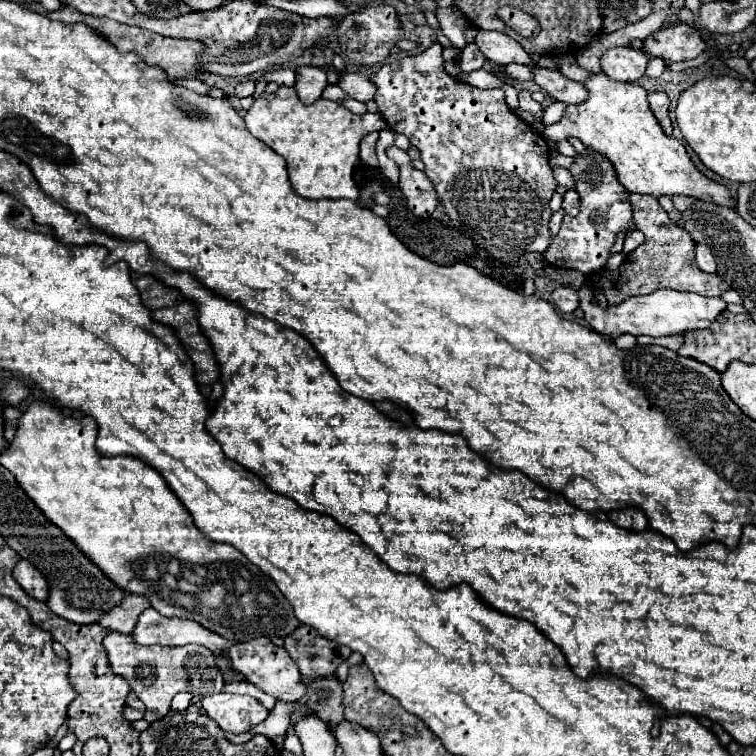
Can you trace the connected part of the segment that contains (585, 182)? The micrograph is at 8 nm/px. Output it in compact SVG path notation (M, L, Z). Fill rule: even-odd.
M589 149L585 155L577 155L569 171L575 179L575 189L579 191L581 197L581 211L577 217L569 217L569 215L563 217L561 229L553 237L553 243L543 253L543 257L547 263L557 267L577 269L581 273L593 273L605 267L611 255L611 247L615 243L615 235L621 229L629 229L629 227L635 229L631 221L631 207L629 201L625 199L627 189L617 181L613 165L605 157L595 155Z

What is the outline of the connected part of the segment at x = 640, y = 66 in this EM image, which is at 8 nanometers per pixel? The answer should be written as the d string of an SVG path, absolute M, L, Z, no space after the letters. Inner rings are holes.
M613 47L601 57L601 69L607 77L623 83L635 83L645 75L649 57L641 49Z

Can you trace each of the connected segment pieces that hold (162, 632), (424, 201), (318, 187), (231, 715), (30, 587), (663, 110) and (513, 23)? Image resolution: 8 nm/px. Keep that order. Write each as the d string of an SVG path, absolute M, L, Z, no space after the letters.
M153 607L145 609L139 615L139 621L131 631L131 637L135 639L137 645L145 645L145 647L197 643L197 645L205 645L213 653L227 651L233 645L233 641L221 639L221 635L213 631L205 631L205 627L201 627L199 623L193 623L189 619L163 617Z
M391 145L385 153L399 165L399 187L405 193L409 209L419 217L429 217L429 213L433 213L439 205L433 183L427 179L423 171L417 171L411 165L407 151Z
M279 87L277 93L261 95L253 107L245 115L247 129L261 139L265 145L269 145L277 155L281 155L287 161L287 171L291 185L295 193L311 199L351 199L357 201L359 187L353 181L353 169L359 161L359 141L369 135L371 131L385 129L385 121L379 113L365 113L365 115L353 115L349 109L341 107L335 101L317 99L311 105L303 105L297 99L297 93L291 87Z
M215 693L203 697L201 707L213 721L217 721L217 725L225 733L233 733L233 735L251 731L257 723L265 721L269 715L269 711L249 695Z
M21 559L15 569L13 569L13 577L17 579L17 583L29 593L33 595L35 599L41 599L45 601L47 599L47 593L49 593L49 587L45 583L45 577L25 559Z
M649 93L649 103L651 103L653 115L657 117L659 125L663 127L663 133L665 133L665 135L671 135L671 133L673 133L673 127L671 127L669 115L667 115L667 109L669 109L669 99L667 99L667 95L665 95L665 93Z
M503 7L501 11L497 11L497 15L517 33L521 33L523 37L531 37L537 33L539 23L537 19L533 19L531 15L527 15L525 11L517 11L515 7Z

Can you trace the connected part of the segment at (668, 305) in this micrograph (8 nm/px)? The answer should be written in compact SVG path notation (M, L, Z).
M582 287L579 290L579 307L585 313L585 321L597 331L611 339L615 339L621 333L631 335L685 335L687 331L705 329L713 321L719 319L719 315L725 311L727 303L721 297L703 297L699 293L687 293L687 291L653 291L645 297L629 297L621 305L601 309L599 305L593 305L593 290Z

